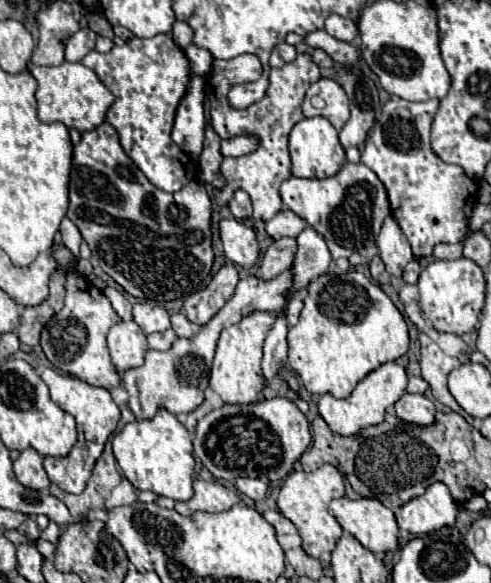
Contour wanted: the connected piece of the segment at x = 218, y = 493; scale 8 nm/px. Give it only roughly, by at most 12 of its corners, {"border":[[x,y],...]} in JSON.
{"border":[[194,481],[194,497],[176,503],[180,515],[218,513],[240,503],[224,485]]}

